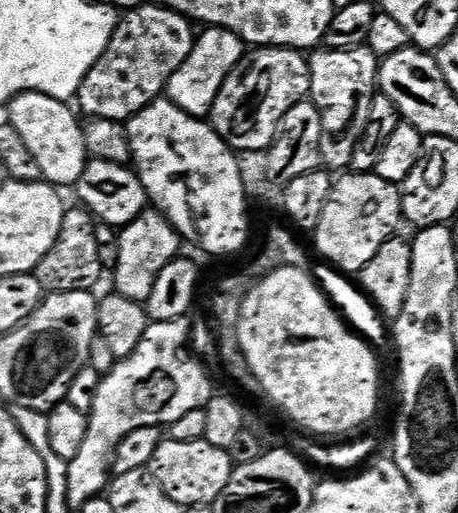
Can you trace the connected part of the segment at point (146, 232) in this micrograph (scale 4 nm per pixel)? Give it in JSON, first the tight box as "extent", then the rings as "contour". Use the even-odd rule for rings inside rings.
{"extent":[115,210,181,302],"contour":[[[145,210],[135,216],[125,228],[119,229],[117,236],[120,237],[116,240],[115,291],[131,300],[146,302],[160,271],[181,255],[181,238],[172,223],[155,210]]]}

